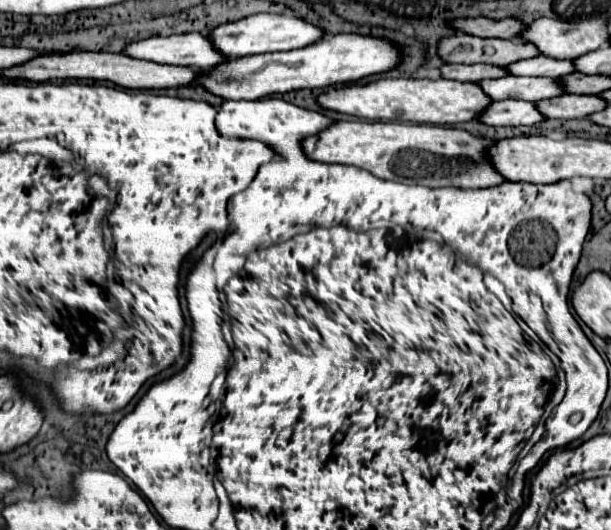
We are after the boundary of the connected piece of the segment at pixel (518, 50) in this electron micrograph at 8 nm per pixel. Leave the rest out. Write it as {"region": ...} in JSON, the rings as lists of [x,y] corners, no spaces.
{"region":[[[453,34],[439,42],[439,56],[445,62],[457,64],[495,64],[509,66],[513,62],[535,58],[541,52],[531,42],[521,40],[499,40],[499,38],[477,38],[471,34]]]}

